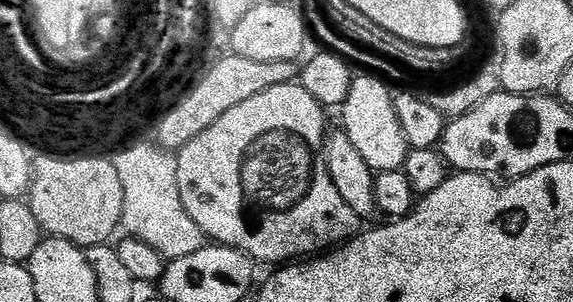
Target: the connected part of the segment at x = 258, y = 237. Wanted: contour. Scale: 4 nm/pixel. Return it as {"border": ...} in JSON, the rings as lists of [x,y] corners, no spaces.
{"border":[[[296,81],[287,84],[279,84],[275,88],[267,88],[267,92],[259,92],[259,96],[251,96],[251,100],[243,100],[243,104],[235,104],[235,108],[231,108],[231,112],[223,112],[223,116],[219,116],[219,120],[215,120],[215,124],[211,124],[211,128],[207,128],[199,136],[195,136],[195,140],[188,142],[186,146],[176,155],[177,160],[177,183],[179,184],[179,196],[183,200],[183,208],[187,208],[187,216],[191,216],[191,220],[195,220],[197,227],[201,229],[201,233],[206,239],[212,240],[219,246],[230,246],[236,250],[241,250],[246,256],[253,259],[254,263],[261,262],[277,262],[273,264],[293,264],[298,260],[308,259],[310,256],[320,255],[322,252],[332,251],[334,248],[340,247],[349,241],[358,233],[359,219],[355,211],[347,205],[347,200],[343,200],[343,196],[339,196],[339,188],[335,188],[335,184],[331,180],[331,172],[327,172],[327,164],[325,163],[325,140],[327,137],[327,129],[325,130],[325,114],[326,107],[319,104],[319,100],[315,100],[315,96],[311,96],[311,92],[307,92],[307,88],[303,88]]]}

